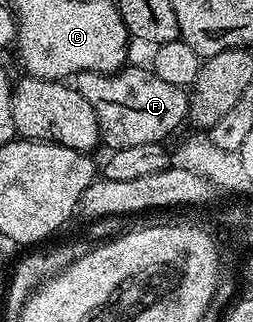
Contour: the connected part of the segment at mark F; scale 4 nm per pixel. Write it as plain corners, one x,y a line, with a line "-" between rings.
122,67
116,73
78,73
72,78
74,89
91,103
99,123
101,141
106,150
139,147
143,143
164,142
189,116
189,93
175,83
159,79
148,68

